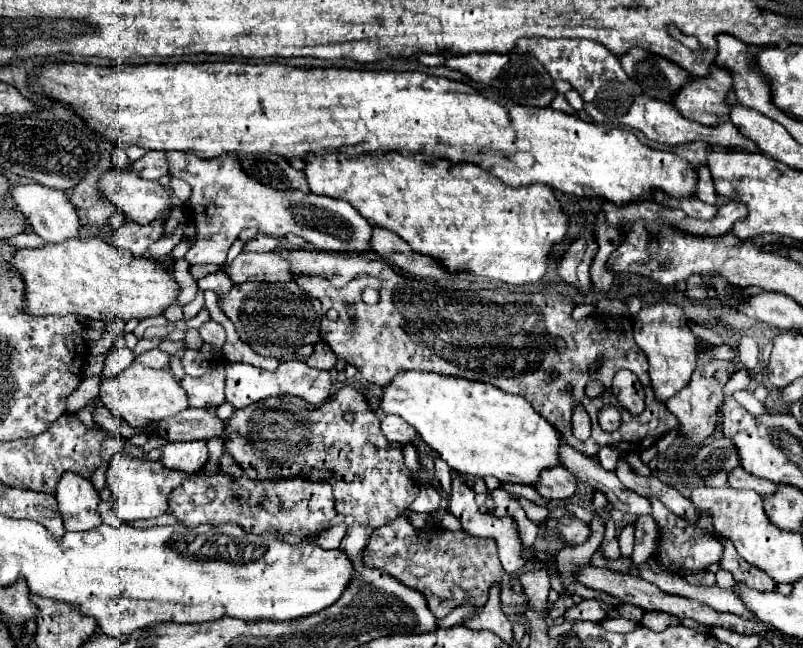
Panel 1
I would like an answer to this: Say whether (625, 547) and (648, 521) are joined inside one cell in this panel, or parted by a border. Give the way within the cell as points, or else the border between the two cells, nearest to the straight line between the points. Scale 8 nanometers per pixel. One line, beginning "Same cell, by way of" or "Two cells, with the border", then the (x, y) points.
Two cells, with the border (631, 559), (635, 544), (635, 528), (633, 527), (632, 521)

